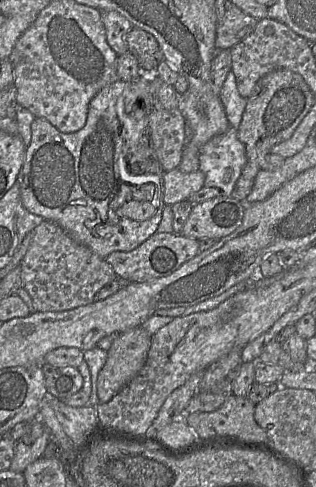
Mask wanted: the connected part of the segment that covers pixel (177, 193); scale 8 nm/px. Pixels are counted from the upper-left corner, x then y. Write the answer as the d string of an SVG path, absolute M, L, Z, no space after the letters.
M178 168L163 174L163 202L172 206L187 200L192 194L204 187L205 175L196 170L190 173L181 172Z

